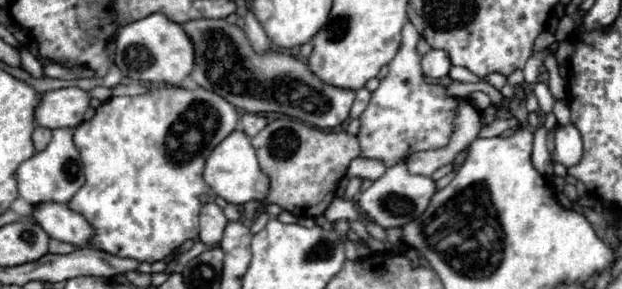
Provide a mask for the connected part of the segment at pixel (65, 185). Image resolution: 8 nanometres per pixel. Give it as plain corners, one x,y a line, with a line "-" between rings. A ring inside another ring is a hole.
68,127
54,129
48,147
18,167
18,193
30,205
44,201
68,203
82,185
84,185
84,167
80,161
80,153
74,145
74,131

